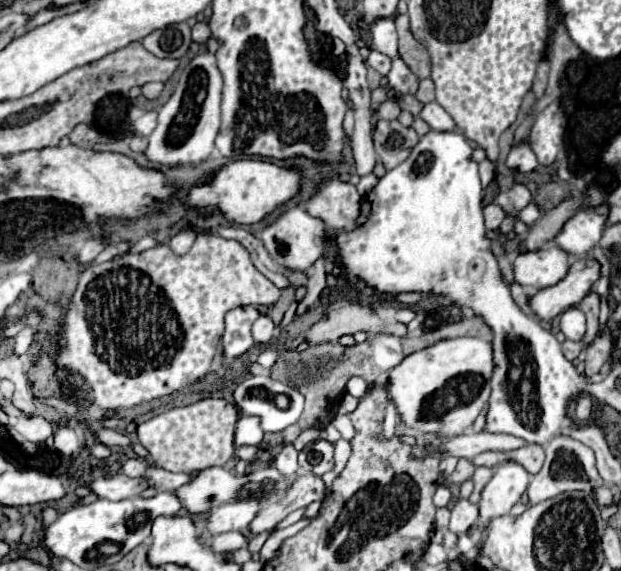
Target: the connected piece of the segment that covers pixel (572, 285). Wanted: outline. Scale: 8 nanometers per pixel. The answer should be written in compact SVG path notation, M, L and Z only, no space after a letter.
M593 258L573 260L569 274L545 290L535 292L527 302L537 320L551 320L571 306L577 306L589 294L591 284L599 278L599 264Z

